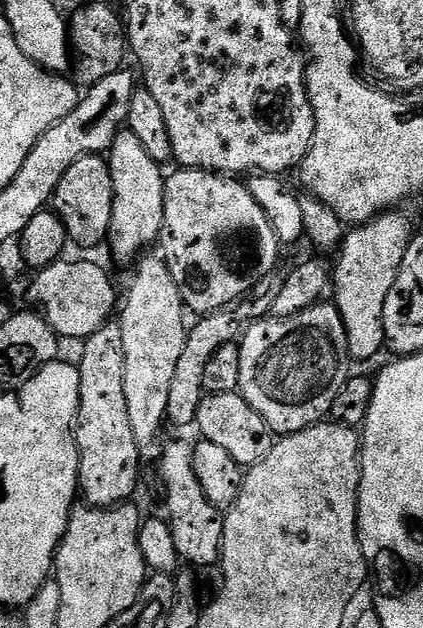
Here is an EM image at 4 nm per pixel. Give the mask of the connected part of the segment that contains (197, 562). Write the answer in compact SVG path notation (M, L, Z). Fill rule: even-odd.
M177 440L174 444L166 443L161 450L161 459L155 464L161 475L161 488L165 491L165 504L169 507L167 519L171 526L171 534L175 538L175 550L182 561L185 560L194 569L209 568L221 558L221 543L225 518L222 509L211 506L207 502L207 494L203 494L203 486L199 486L199 478L195 478L195 462L193 461L193 444Z

